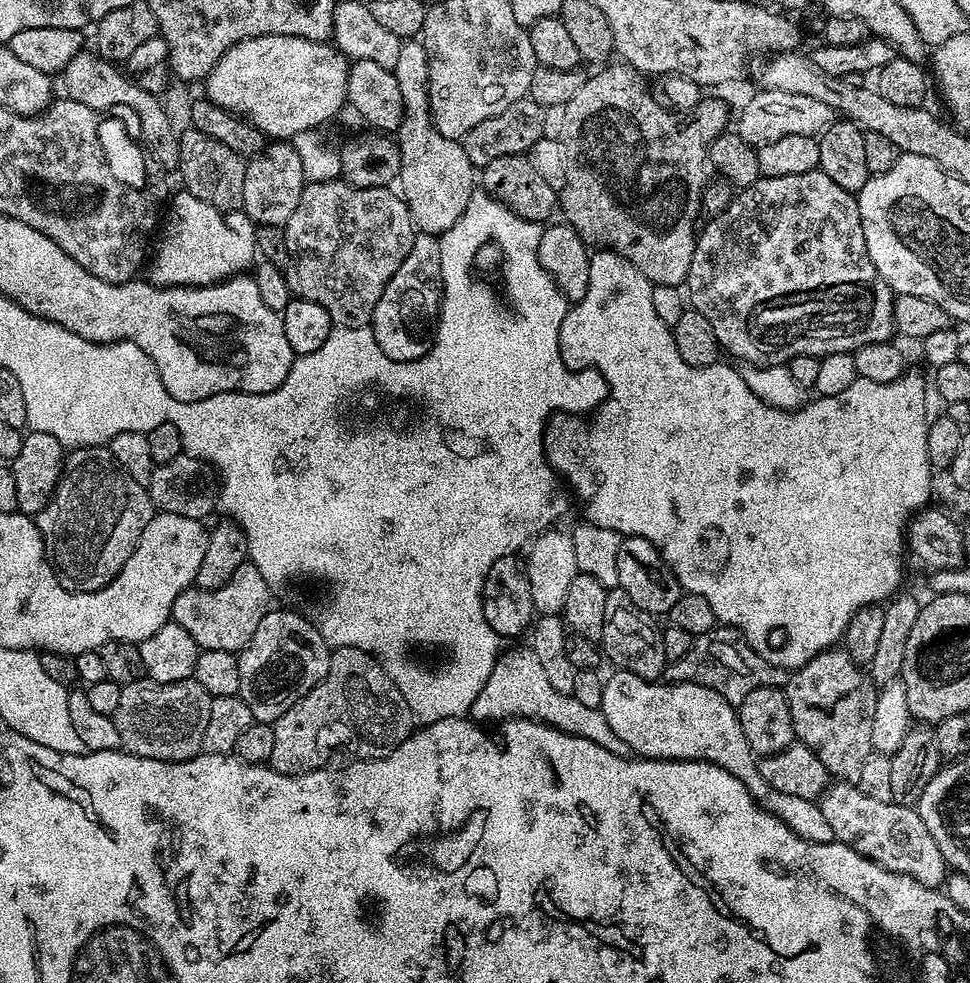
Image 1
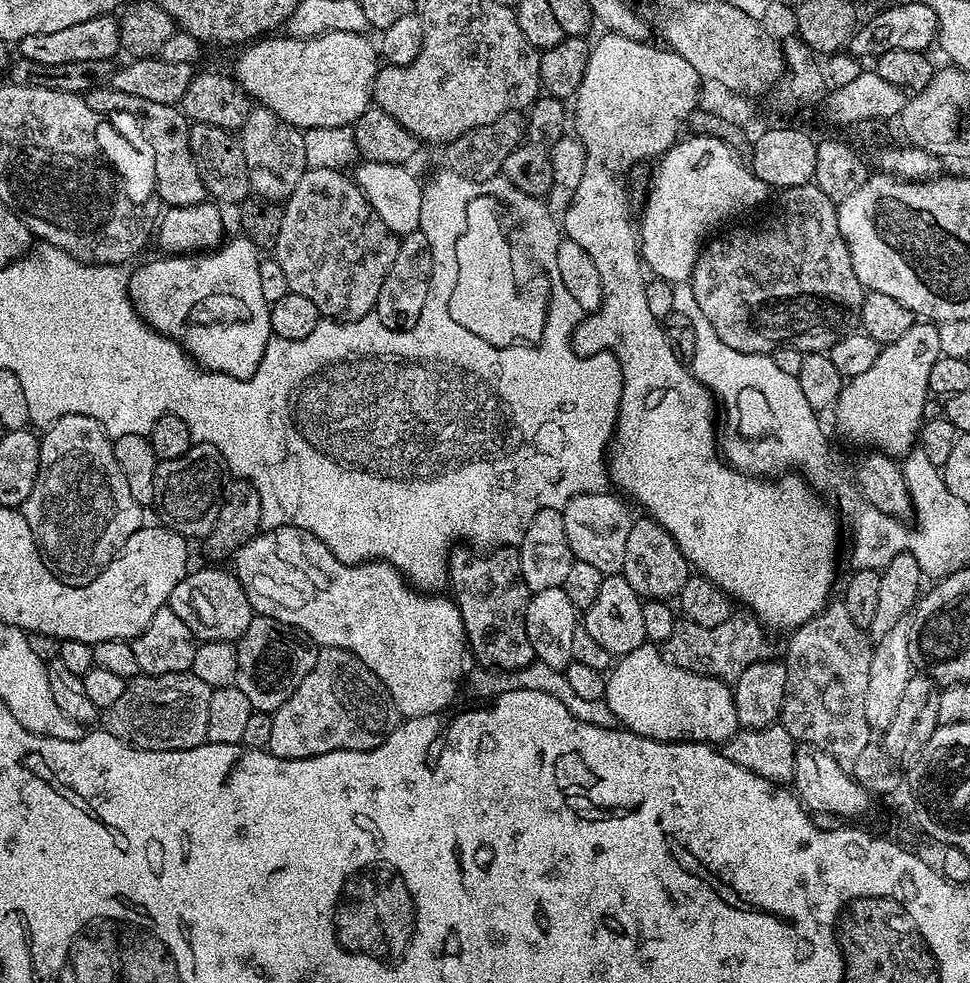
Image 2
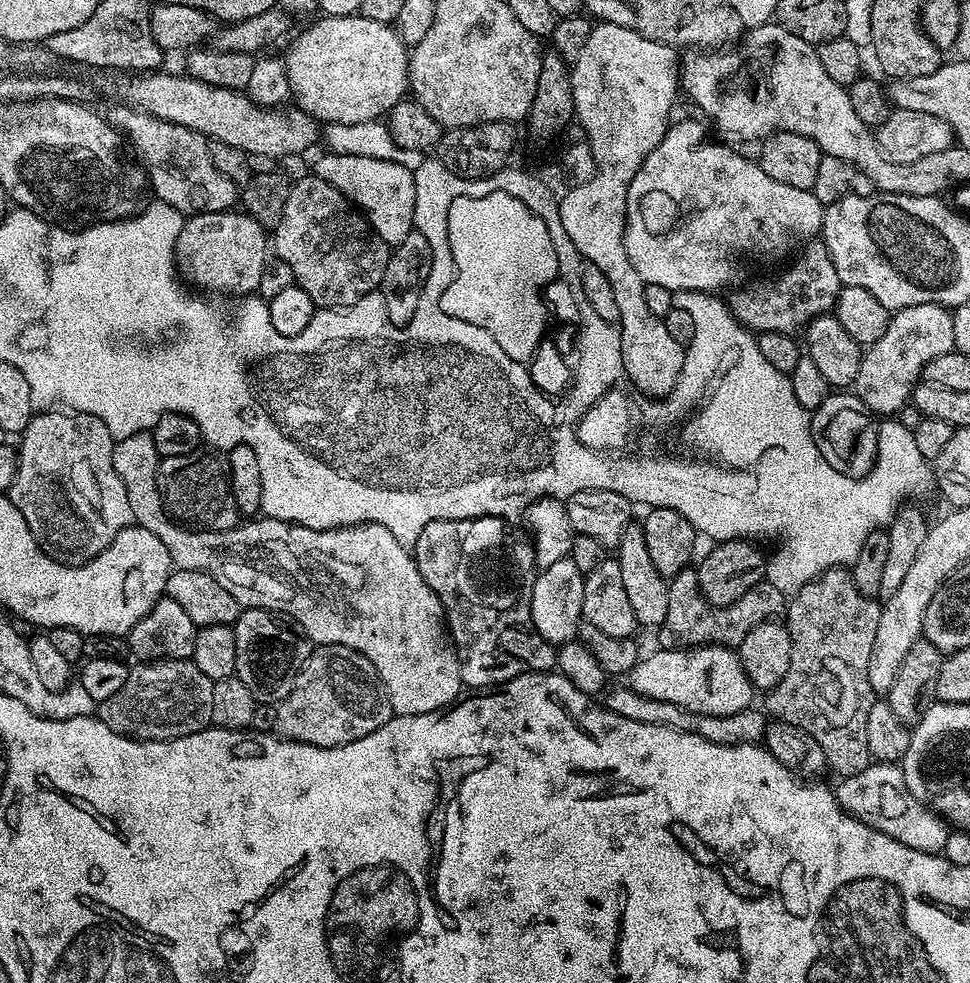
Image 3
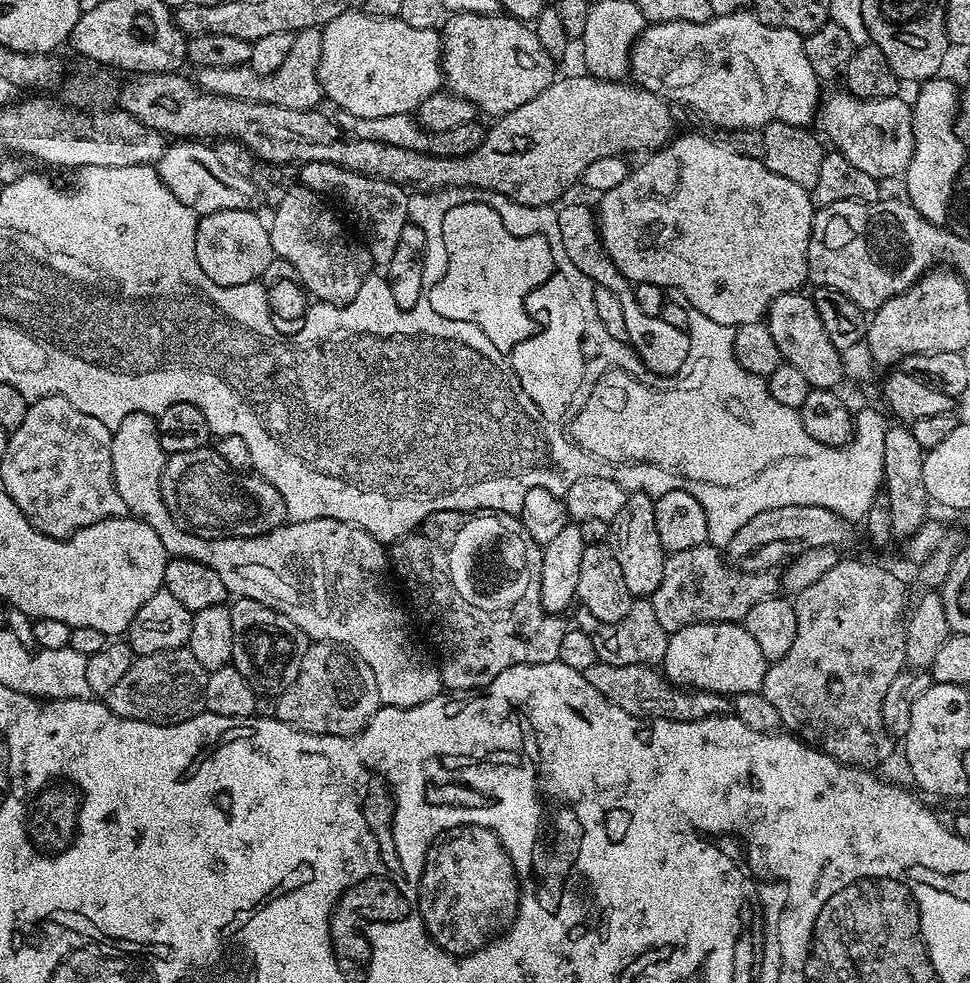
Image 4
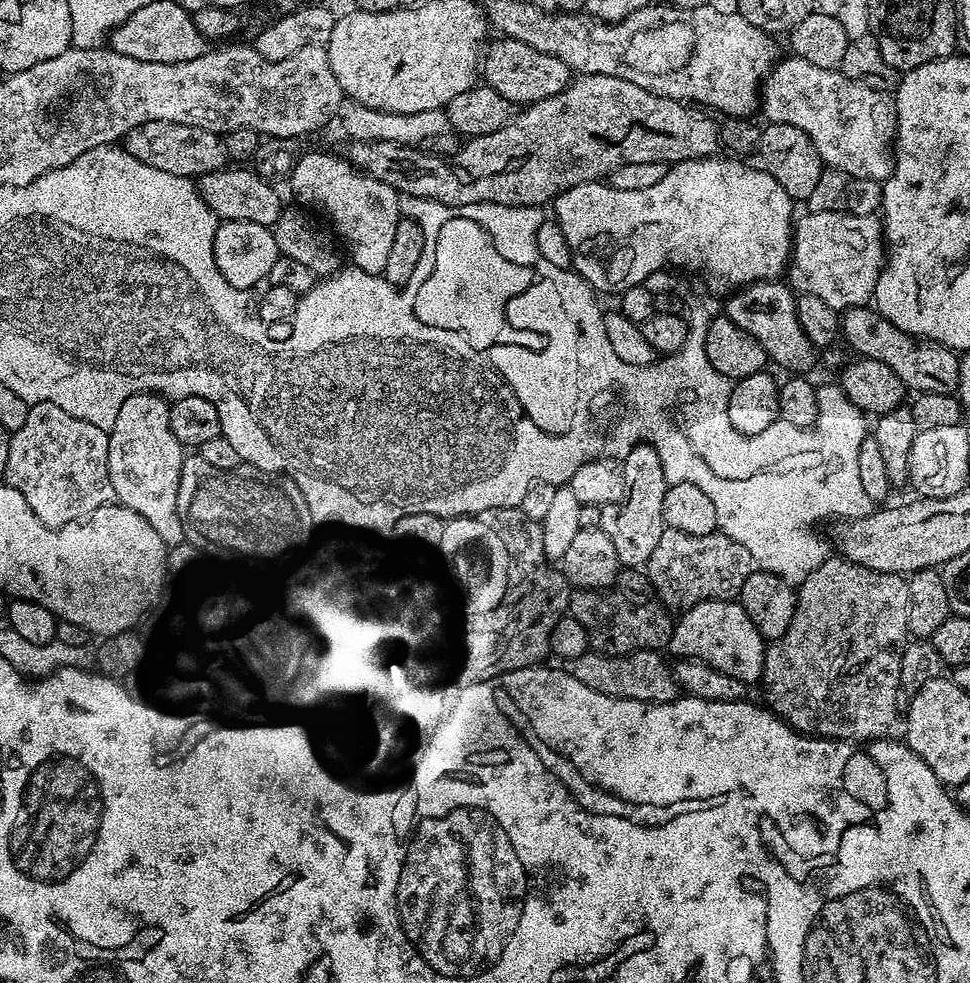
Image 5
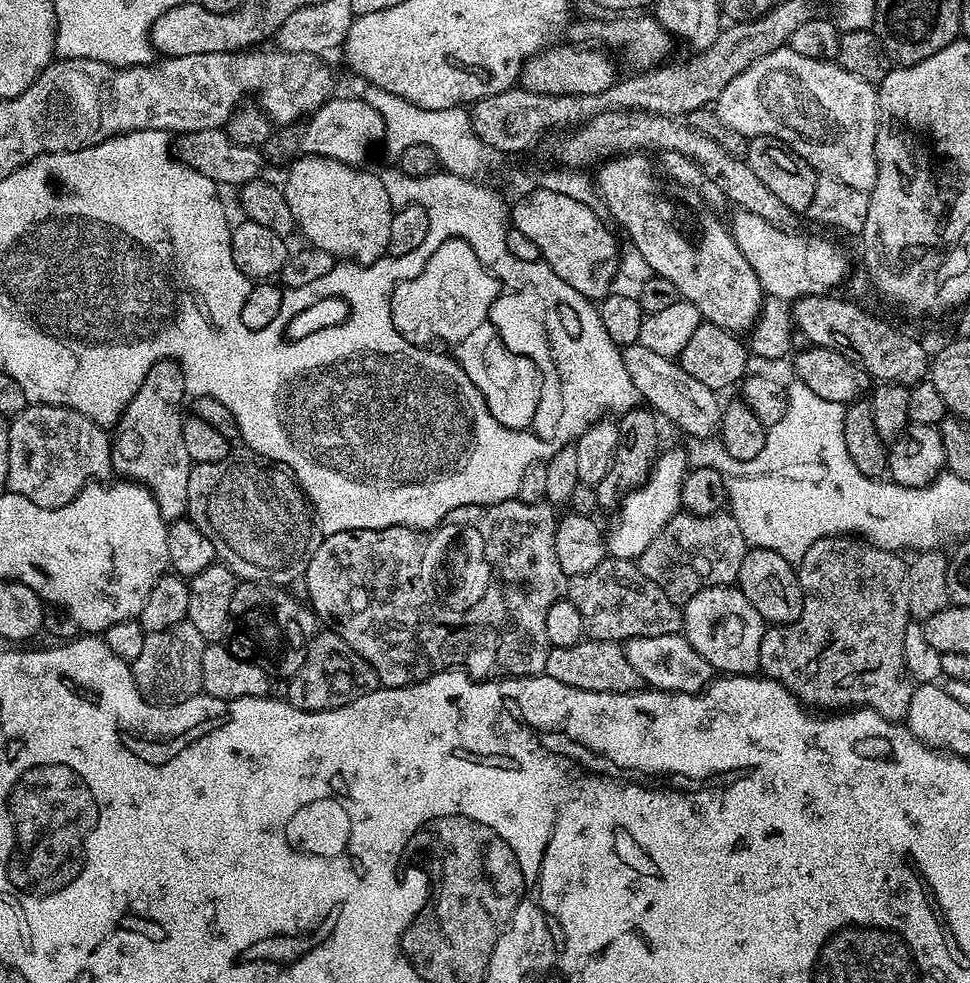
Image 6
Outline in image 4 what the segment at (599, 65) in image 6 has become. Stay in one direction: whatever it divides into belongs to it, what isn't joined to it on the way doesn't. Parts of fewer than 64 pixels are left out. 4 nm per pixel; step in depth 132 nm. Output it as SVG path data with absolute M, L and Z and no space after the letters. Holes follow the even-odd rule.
M458 12L443 21L442 80L447 91L468 99L477 110L489 112L492 118L505 116L508 112L518 110L518 106L526 106L530 98L538 98L538 94L542 94L542 90L546 90L546 86L557 79L556 68L557 61L546 54L546 50L542 50L542 42L538 42L535 31L523 20L516 20L507 14L487 16Z

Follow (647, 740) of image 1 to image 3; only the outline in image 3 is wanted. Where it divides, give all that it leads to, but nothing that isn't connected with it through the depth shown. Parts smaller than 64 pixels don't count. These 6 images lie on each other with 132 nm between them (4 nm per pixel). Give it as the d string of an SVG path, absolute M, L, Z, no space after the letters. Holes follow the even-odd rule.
M706 644L699 648L666 648L655 650L645 655L634 665L630 673L630 686L638 694L649 696L655 700L674 702L674 706L685 708L698 714L725 716L738 714L745 706L753 703L754 689L746 670L742 666L739 655L731 647L718 644ZM873 762L866 770L845 777L838 783L839 786L834 790L836 801L844 812L862 821L864 825L902 842L910 849L932 855L943 853L950 831L948 822L914 798L914 794L906 786L903 769L897 763Z

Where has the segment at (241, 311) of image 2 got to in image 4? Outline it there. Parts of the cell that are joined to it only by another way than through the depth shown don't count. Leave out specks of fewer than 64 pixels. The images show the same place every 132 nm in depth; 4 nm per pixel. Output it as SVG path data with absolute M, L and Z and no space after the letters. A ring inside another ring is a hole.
M218 210L197 219L196 253L198 266L206 270L206 278L214 278L219 284L245 284L263 277L274 253L268 224L254 213L252 210Z

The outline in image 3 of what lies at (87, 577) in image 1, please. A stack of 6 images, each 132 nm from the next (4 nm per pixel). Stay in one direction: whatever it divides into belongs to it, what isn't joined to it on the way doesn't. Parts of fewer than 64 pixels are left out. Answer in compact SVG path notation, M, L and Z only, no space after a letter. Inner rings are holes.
M40 410L19 440L14 482L6 495L18 506L18 514L26 518L26 526L30 526L30 534L40 549L60 564L85 564L102 554L117 534L133 523L126 486L122 486L122 478L114 470L114 441L108 427L88 412Z

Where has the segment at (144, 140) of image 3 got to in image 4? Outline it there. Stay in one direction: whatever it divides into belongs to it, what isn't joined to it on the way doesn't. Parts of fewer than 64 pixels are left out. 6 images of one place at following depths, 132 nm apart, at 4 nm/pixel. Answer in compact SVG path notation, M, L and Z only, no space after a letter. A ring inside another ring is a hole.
M187 138L169 143L164 150L164 157L156 161L155 170L160 180L197 217L214 214L218 210L249 210L252 203L257 203L256 187L247 176L230 174L218 163L214 150L207 143Z

